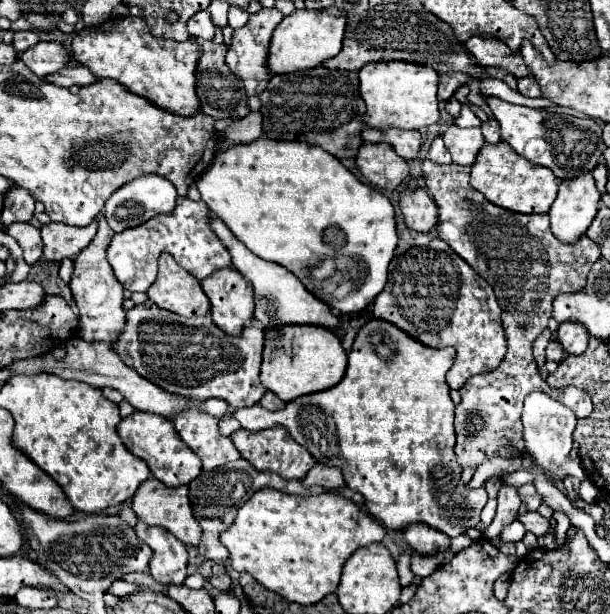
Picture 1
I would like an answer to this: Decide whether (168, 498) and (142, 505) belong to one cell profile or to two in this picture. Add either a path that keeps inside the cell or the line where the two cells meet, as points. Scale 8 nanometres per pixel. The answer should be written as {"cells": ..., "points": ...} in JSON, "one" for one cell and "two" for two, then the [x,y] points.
{"cells":"one","points":[[155,499]]}

